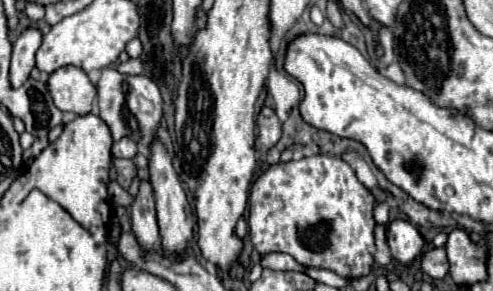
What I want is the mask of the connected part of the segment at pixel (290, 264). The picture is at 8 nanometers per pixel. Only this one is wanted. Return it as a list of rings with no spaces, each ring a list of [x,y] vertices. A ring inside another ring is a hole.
[[[269,253],[261,259],[261,265],[273,271],[305,271],[303,265],[299,265],[291,255],[285,253]]]

